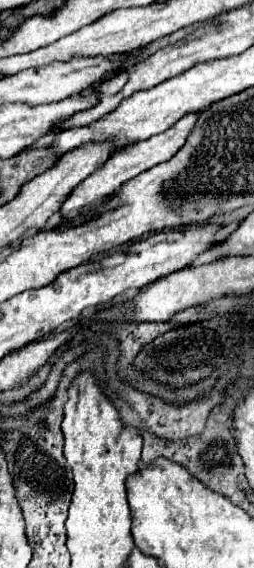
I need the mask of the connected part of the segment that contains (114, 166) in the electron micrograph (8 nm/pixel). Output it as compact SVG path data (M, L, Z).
M202 111L184 115L184 117L182 117L176 125L172 125L168 131L164 131L164 133L160 133L160 135L154 135L154 137L150 139L150 145L148 145L148 141L140 141L140 143L134 143L132 147L126 147L124 151L114 153L100 169L96 169L88 179L84 179L84 181L70 193L70 197L64 201L60 213L62 213L64 217L76 215L76 213L82 211L86 205L104 201L104 199L108 199L110 195L114 195L128 179L132 179L132 177L136 177L136 175L148 171L150 167L154 167L154 165L158 165L158 163L164 163L166 159L170 159L172 155L176 155L178 149L186 143L188 135L192 133L192 129L194 129L194 125L196 125L200 113L202 113Z

